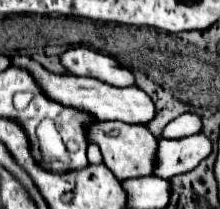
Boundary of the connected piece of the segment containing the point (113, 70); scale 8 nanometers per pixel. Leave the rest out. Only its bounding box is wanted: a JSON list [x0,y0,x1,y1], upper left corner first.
[61,48,135,86]

